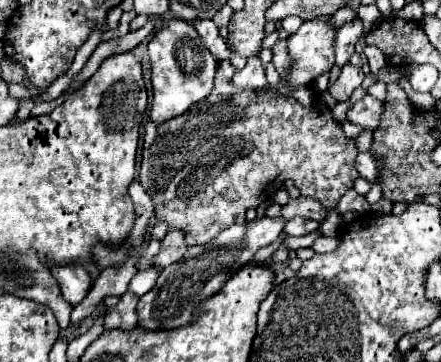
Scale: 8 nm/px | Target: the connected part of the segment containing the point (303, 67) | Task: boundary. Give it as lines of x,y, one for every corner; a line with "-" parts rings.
320,16
320,20
306,20
296,34
290,36
288,48
294,58
292,74
288,78
288,84
294,88
300,86
310,86
318,74
330,70
334,66
334,36
336,36
336,26
332,24
332,16

